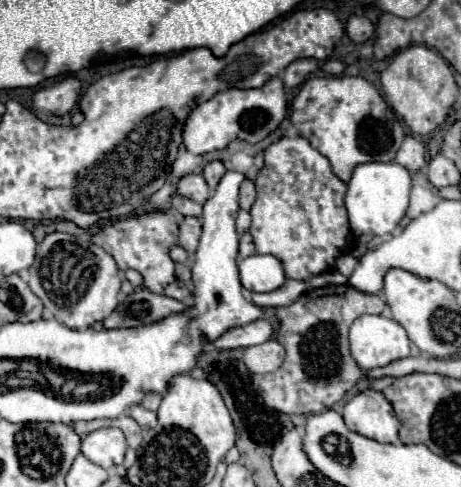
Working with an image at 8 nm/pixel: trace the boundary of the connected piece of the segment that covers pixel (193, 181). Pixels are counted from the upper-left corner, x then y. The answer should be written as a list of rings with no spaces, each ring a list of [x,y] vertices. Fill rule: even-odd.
[[[186,175],[178,183],[178,195],[192,199],[196,203],[204,203],[208,199],[208,185],[202,175]]]

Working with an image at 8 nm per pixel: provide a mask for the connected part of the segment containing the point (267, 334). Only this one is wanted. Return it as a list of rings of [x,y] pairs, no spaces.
[[[266,319],[252,321],[242,327],[234,327],[228,333],[224,333],[220,339],[214,341],[218,349],[240,349],[240,347],[252,347],[268,341],[274,333],[274,327]]]

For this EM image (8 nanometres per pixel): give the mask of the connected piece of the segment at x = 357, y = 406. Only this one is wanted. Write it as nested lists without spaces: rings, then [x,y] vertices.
[[[364,391],[352,397],[342,411],[346,427],[354,433],[360,433],[368,439],[380,443],[398,445],[398,429],[400,421],[394,415],[392,405],[384,399],[382,393]]]

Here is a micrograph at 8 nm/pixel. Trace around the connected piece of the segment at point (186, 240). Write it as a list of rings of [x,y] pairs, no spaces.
[[[186,217],[182,227],[180,227],[180,237],[178,243],[188,251],[194,253],[200,241],[200,233],[202,233],[202,221],[198,217]]]

